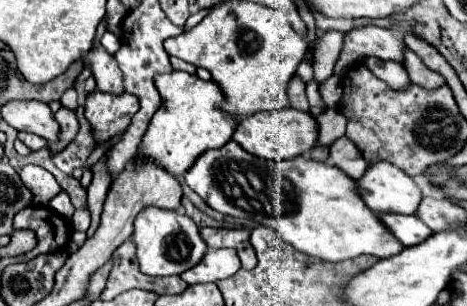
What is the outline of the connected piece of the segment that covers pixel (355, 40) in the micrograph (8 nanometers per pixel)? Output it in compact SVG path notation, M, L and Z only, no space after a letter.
M377 25L355 27L345 33L345 43L341 57L335 65L337 75L345 75L351 65L355 65L361 57L377 57L377 59L393 59L403 61L403 39L393 37L389 29Z

